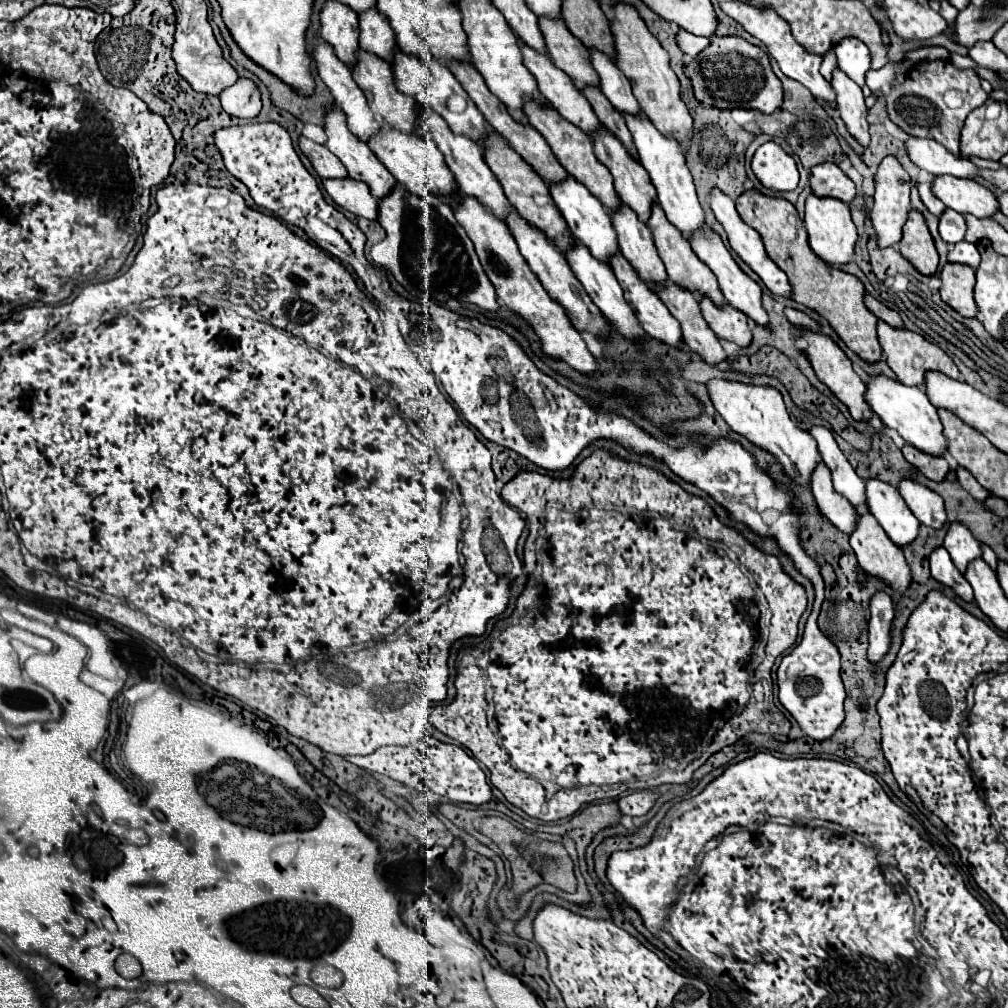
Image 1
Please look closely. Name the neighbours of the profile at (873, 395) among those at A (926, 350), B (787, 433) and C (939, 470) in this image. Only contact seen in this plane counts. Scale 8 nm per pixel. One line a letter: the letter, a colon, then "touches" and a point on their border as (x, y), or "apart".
A: touches (908, 385)
B: apart
C: touches (923, 451)

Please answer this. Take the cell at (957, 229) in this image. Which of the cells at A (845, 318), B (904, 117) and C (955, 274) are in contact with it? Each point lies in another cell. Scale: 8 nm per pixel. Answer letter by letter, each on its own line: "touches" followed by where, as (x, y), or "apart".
A: apart
B: apart
C: apart

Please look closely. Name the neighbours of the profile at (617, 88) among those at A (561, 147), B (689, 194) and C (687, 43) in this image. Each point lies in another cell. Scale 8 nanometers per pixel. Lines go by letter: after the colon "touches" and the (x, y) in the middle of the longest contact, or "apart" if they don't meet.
A: apart
B: touches (634, 114)
C: apart

